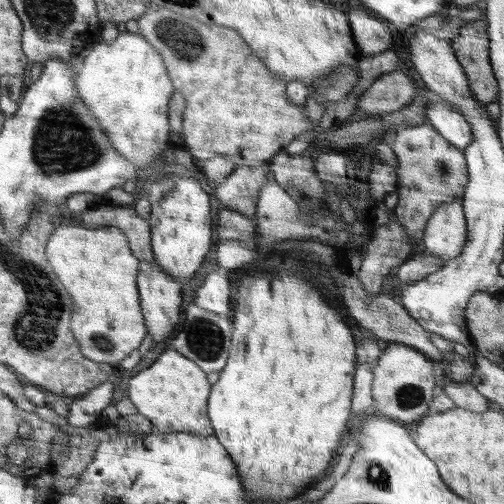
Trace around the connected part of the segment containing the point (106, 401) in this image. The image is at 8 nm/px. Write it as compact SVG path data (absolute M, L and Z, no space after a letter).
M114 376L100 386L92 389L76 398L74 404L70 406L67 421L70 426L82 427L97 421L104 407L110 405L112 394L114 394Z

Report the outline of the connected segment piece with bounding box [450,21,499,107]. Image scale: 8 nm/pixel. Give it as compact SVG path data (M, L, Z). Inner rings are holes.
M465 21L458 38L450 40L450 45L467 74L474 100L484 107L497 101L499 88L490 66L488 34L484 26L476 30L474 25L474 21Z

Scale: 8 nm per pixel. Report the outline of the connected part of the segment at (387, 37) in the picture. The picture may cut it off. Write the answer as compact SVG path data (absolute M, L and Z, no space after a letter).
M359 10L349 11L349 25L354 36L354 45L364 57L376 55L392 47L394 37L392 36L392 24L384 24L384 20L368 16L369 12Z

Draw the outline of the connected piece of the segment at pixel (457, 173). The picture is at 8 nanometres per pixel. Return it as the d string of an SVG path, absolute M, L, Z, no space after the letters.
M427 122L396 130L391 149L397 160L395 173L398 177L398 204L393 211L409 240L420 250L425 226L434 211L445 202L463 201L469 181L465 154Z

